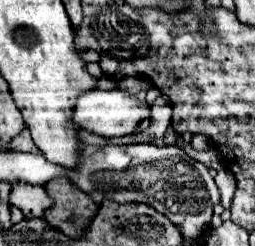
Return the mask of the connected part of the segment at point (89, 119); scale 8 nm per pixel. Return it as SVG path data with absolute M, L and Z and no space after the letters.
M119 89L119 91L87 91L77 99L77 107L73 119L81 129L103 135L103 137L123 137L135 133L145 119L151 119L151 105L147 101L139 101L135 95Z

